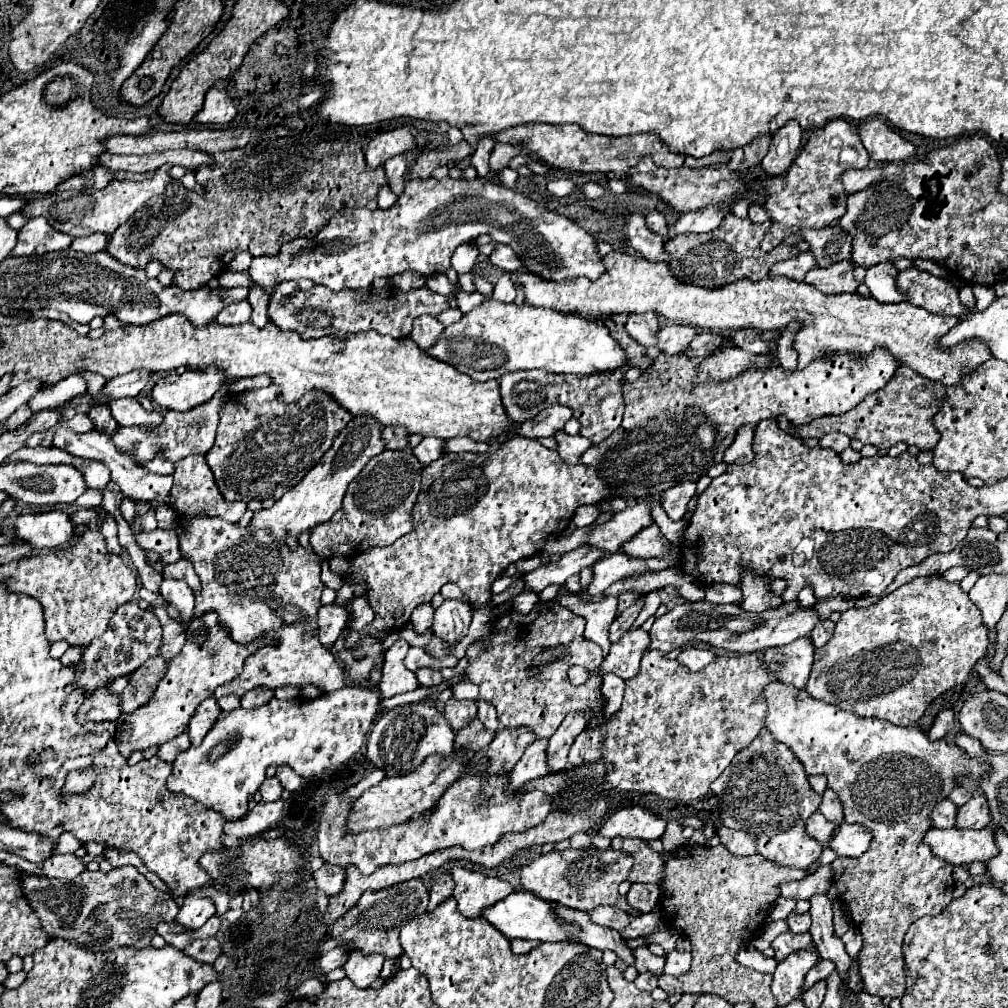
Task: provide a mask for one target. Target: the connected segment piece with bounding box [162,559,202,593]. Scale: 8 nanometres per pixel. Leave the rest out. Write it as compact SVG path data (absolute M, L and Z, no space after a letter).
M180 559L180 561L176 561L176 563L164 565L162 575L164 575L164 577L170 577L170 579L184 579L194 593L200 593L200 587L202 587L202 585L200 585L200 577L194 573L192 563L186 561L186 559Z

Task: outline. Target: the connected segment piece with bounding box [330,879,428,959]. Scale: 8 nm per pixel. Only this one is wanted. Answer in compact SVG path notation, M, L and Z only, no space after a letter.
M410 879L404 883L398 883L394 887L382 889L382 891L366 891L356 905L352 905L334 925L330 931L330 939L340 939L346 945L344 949L358 949L360 953L374 955L380 953L382 957L398 959L402 955L402 947L398 943L400 929L406 921L412 921L414 917L426 913L428 907L428 889L420 879Z

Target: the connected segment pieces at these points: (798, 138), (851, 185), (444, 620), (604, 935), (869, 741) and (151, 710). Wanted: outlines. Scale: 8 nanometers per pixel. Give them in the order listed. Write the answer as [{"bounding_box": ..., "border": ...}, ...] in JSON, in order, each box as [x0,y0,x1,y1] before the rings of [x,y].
[{"bounding_box":[762,121,802,177],"border":[[[796,121],[786,123],[778,133],[772,135],[772,143],[768,149],[768,155],[762,159],[762,169],[770,177],[782,177],[786,175],[788,167],[798,157],[802,145],[802,127]]]},{"bounding_box":[842,167,880,195],"border":[[[866,167],[866,169],[860,169],[860,171],[850,169],[850,171],[842,173],[842,185],[844,185],[846,193],[850,195],[850,193],[866,189],[874,181],[878,181],[878,177],[880,177],[880,169],[878,167]]]},{"bounding_box":[432,599,472,643],"border":[[[446,599],[434,613],[432,631],[440,639],[454,643],[466,635],[472,621],[472,607],[458,599]]]},{"bounding_box":[558,907,634,965],"border":[[[558,907],[558,915],[566,921],[578,923],[580,925],[580,933],[578,937],[574,937],[576,941],[592,947],[592,949],[600,949],[600,951],[614,951],[626,965],[634,965],[634,951],[626,945],[626,941],[622,939],[622,935],[616,929],[610,927],[600,927],[594,925],[588,915],[584,911],[576,911],[576,909],[568,909],[568,907]]]},{"bounding_box":[762,681,986,997],"border":[[[780,681],[766,685],[762,699],[766,701],[764,729],[778,743],[784,743],[792,749],[808,775],[826,775],[828,787],[836,791],[844,805],[844,821],[866,825],[866,829],[872,833],[870,849],[862,853],[862,857],[836,857],[832,861],[832,885],[836,889],[838,901],[842,901],[848,909],[852,925],[858,927],[860,935],[864,937],[864,945],[858,953],[858,967],[864,989],[878,997],[902,997],[906,991],[902,939],[918,917],[942,913],[950,905],[954,891],[954,867],[946,861],[940,861],[940,857],[932,855],[930,847],[922,845],[922,833],[930,829],[928,815],[938,801],[948,797],[960,775],[970,775],[980,781],[986,773],[986,765],[982,765],[978,759],[966,757],[962,749],[948,745],[944,739],[930,741],[918,727],[898,727],[880,719],[856,717],[854,713],[810,697],[804,689],[794,689],[792,685]]]},{"bounding_box":[120,613,270,757],"border":[[[206,613],[202,617],[194,617],[190,627],[186,629],[186,645],[180,655],[176,655],[164,679],[158,683],[158,689],[150,703],[138,709],[132,715],[120,719],[122,737],[120,737],[120,753],[128,757],[132,751],[142,751],[152,745],[162,745],[188,729],[188,721],[194,715],[196,707],[212,697],[214,689],[232,681],[242,673],[242,665],[248,653],[254,653],[262,641],[270,641],[270,637],[258,637],[258,641],[248,641],[246,645],[238,645],[226,637],[226,629],[218,625],[218,613]]]}]

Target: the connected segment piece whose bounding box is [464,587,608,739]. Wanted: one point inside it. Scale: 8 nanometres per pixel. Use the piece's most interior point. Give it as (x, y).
(523, 671)

